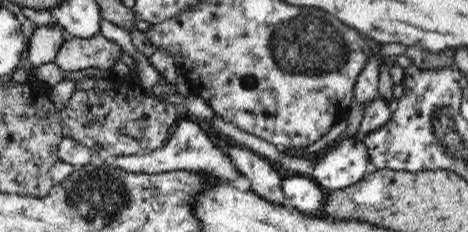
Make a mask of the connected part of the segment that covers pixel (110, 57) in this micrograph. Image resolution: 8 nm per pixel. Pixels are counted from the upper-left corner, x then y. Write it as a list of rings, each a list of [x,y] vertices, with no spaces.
[[[94,34],[86,39],[66,37],[55,57],[56,65],[64,71],[78,71],[88,67],[111,71],[116,60],[122,60],[131,70],[135,68],[135,59],[102,34]]]

